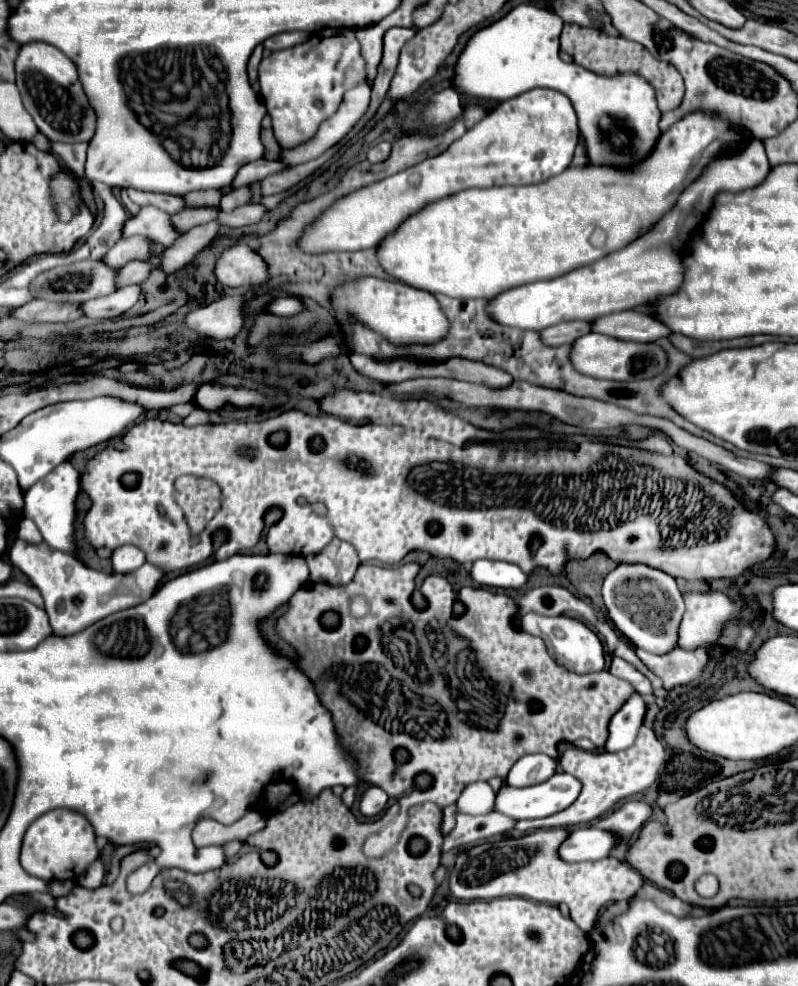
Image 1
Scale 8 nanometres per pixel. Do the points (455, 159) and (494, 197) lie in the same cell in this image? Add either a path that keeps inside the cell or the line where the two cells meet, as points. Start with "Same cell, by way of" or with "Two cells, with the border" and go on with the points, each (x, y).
Two cells, with the border (425, 206), (436, 200), (441, 200), (442, 198), (452, 196), (452, 194), (472, 188), (491, 188), (507, 185), (523, 186), (547, 182)

